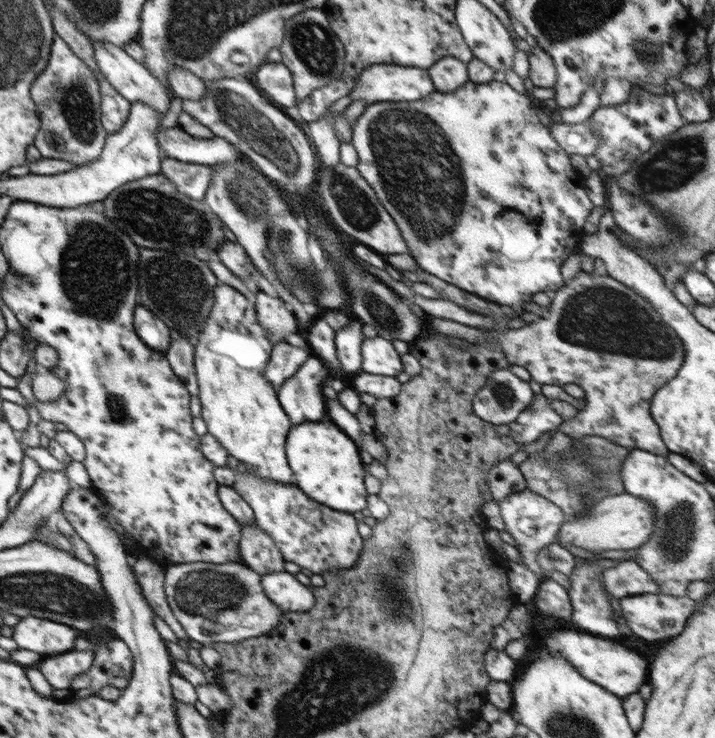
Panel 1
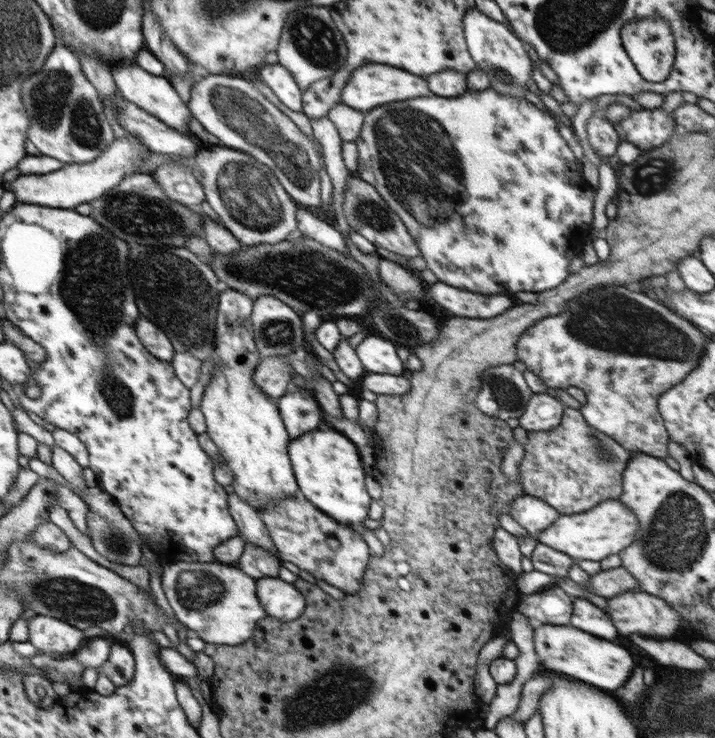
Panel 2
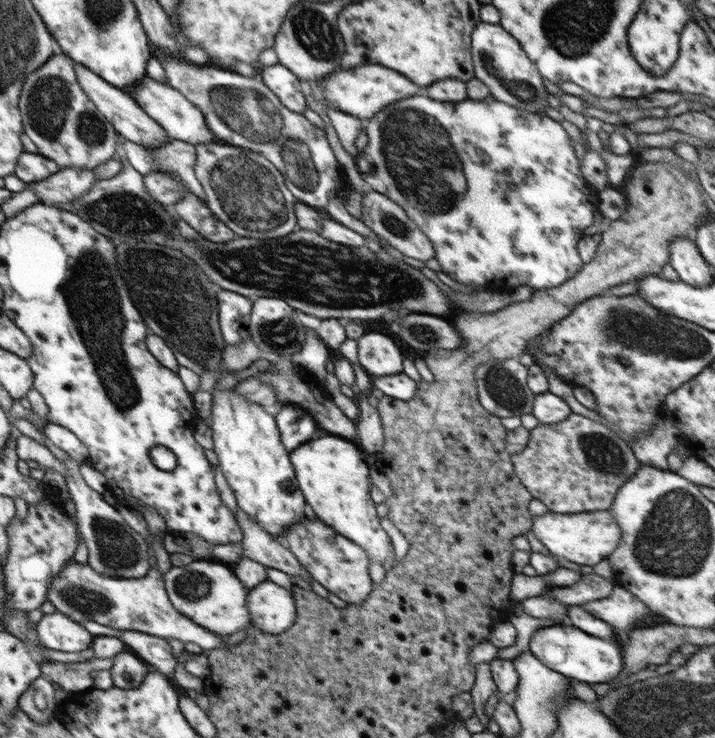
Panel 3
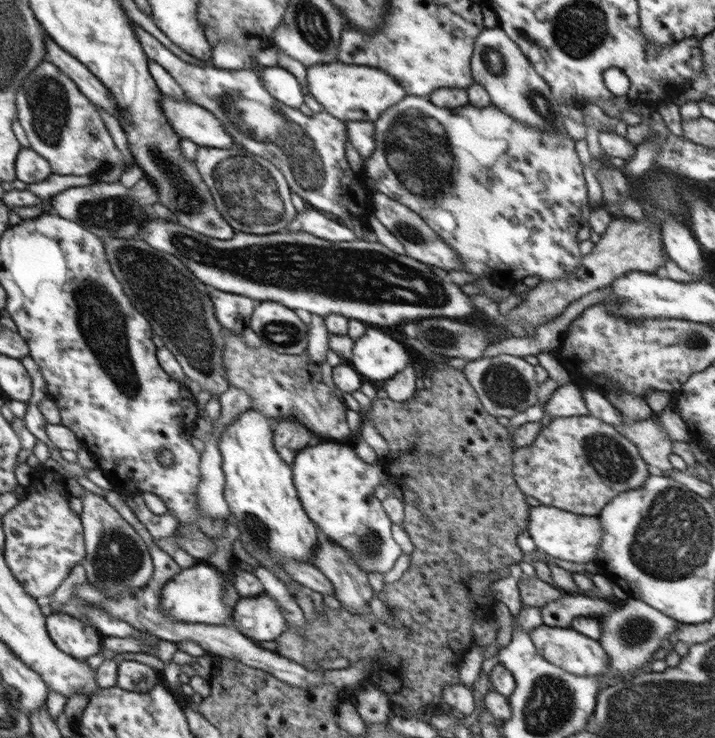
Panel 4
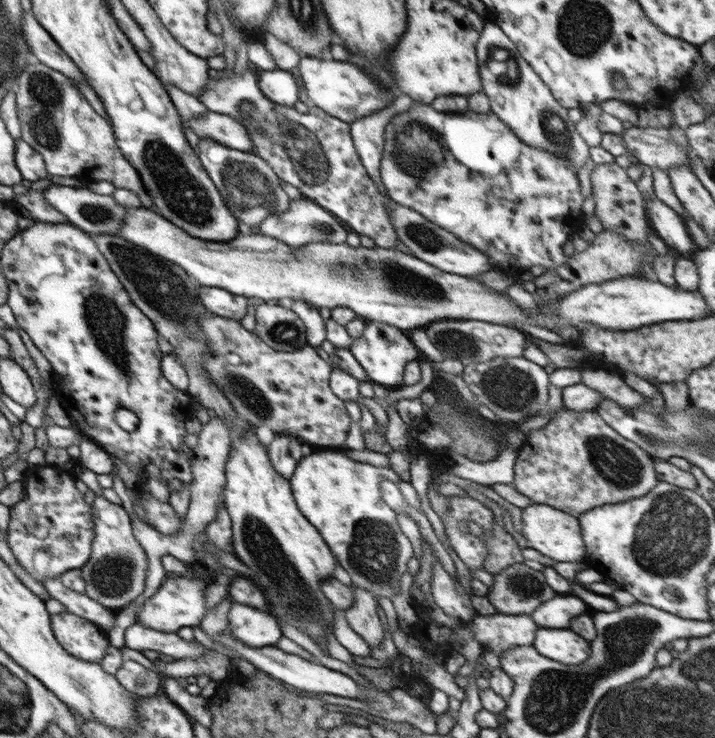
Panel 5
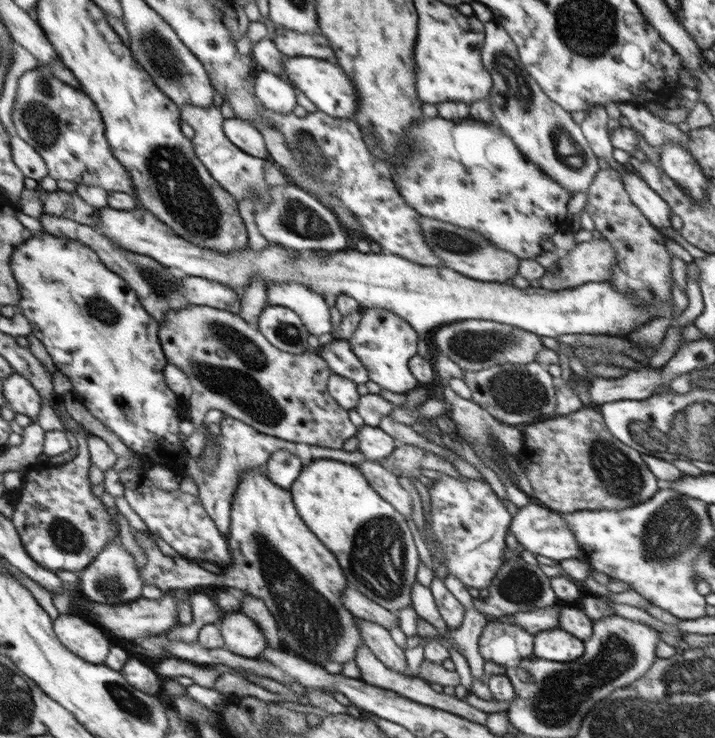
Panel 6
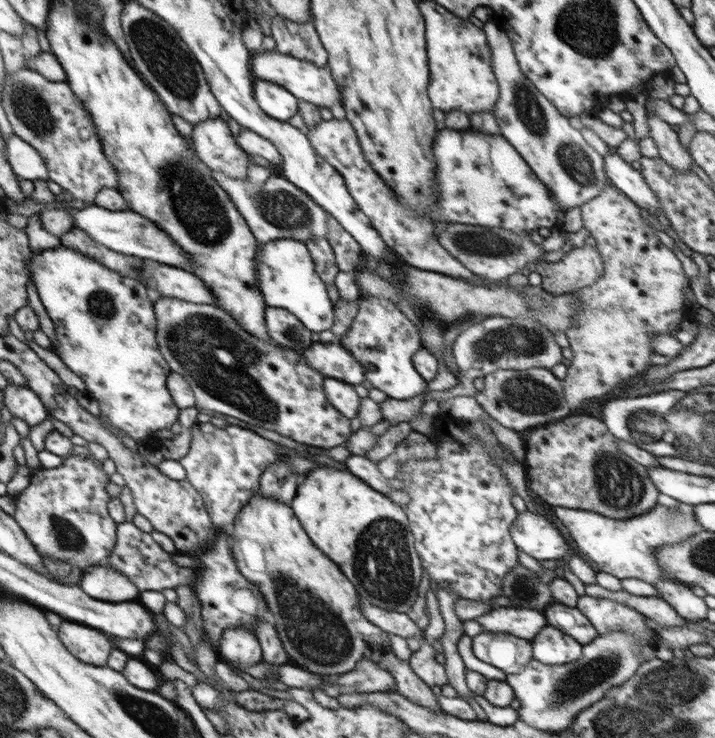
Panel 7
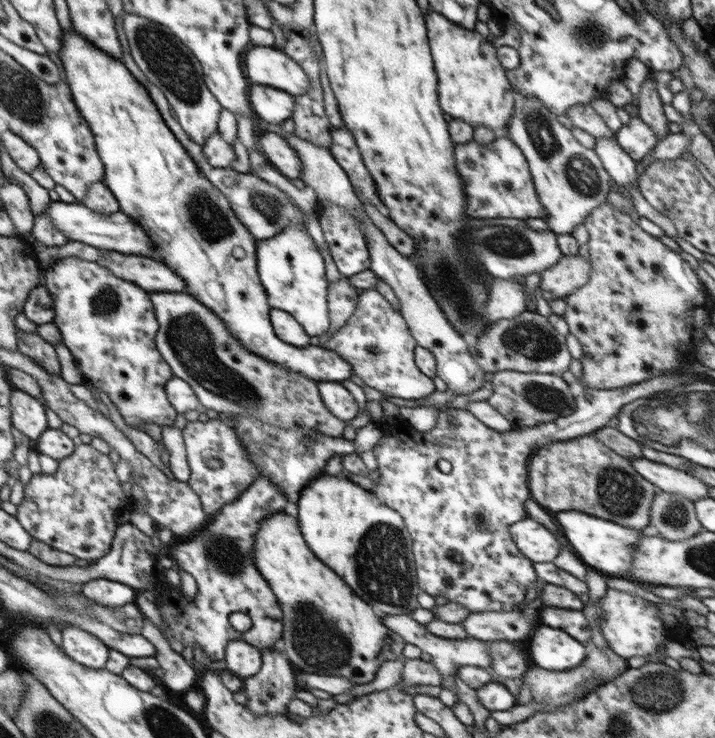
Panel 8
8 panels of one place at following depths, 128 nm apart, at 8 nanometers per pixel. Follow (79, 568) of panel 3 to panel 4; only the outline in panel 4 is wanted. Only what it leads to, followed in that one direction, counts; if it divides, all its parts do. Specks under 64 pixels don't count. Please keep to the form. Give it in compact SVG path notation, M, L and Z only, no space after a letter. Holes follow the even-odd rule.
M114 490L106 491L104 495L105 500L132 526L138 535L142 537L142 540L146 542L148 550L153 562L153 573L149 583L142 588L133 588L129 592L121 594L121 596L115 596L115 598L107 598L107 594L103 593L103 589L96 587L94 583L85 582L85 584L79 584L70 604L77 606L82 614L86 614L86 607L99 606L104 610L107 610L108 614L112 618L118 618L122 622L130 624L134 629L140 632L146 632L146 634L152 634L161 638L162 640L168 640L168 642L179 643L183 640L192 640L196 642L198 646L201 646L206 652L219 655L228 659L236 659L245 664L246 666L256 668L262 671L264 674L271 674L278 680L289 684L290 686L298 686L300 688L308 688L309 686L322 685L328 682L331 688L335 686L352 686L356 682L364 679L364 674L368 673L368 662L354 662L352 666L342 669L326 669L318 668L316 670L308 670L305 666L300 666L300 663L292 662L288 657L278 654L276 651L264 649L253 640L246 638L241 632L233 625L214 626L197 623L186 623L176 621L172 617L166 617L166 613L161 609L161 597L162 587L166 584L167 580L170 580L173 576L176 576L181 571L181 567L172 560L166 552L160 550L154 543L154 538L126 505L125 496Z

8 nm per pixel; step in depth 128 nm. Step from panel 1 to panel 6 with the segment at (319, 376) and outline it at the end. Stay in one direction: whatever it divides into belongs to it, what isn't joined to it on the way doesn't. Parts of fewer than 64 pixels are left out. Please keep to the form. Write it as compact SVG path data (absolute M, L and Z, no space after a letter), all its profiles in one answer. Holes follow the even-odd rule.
M276 450L268 459L264 469L272 483L284 489L284 491L290 491L292 483L298 479L303 467L298 455L292 454L287 450Z

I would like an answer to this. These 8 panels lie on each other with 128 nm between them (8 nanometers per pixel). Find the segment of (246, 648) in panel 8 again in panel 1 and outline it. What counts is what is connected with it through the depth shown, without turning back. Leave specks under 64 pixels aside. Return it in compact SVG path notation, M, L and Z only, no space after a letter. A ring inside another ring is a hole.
M285 570L261 575L261 583L267 597L285 613L307 612L314 606L315 598L309 587Z

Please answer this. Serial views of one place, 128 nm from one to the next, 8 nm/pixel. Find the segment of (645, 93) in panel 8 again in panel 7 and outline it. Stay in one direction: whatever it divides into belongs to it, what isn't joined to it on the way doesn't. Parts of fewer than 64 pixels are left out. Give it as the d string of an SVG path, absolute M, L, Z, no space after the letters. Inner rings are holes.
M647 112L647 119L650 130L649 136L654 139L654 143L658 147L659 157L681 173L693 172L693 166L696 164L693 162L689 151L680 145L679 134L670 127L668 122L656 115L649 115Z

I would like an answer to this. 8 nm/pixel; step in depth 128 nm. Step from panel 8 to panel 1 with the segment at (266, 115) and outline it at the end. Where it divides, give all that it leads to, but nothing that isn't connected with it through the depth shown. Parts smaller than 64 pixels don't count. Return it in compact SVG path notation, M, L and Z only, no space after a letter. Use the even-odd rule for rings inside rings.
M267 62L256 72L258 86L275 104L294 106L298 103L292 74L284 64Z

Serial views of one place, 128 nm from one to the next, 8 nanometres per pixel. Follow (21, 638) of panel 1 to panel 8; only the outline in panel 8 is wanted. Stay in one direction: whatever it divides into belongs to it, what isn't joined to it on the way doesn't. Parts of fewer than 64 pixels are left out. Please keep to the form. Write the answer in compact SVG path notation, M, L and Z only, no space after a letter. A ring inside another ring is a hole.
M64 627L62 631L62 646L76 662L83 663L91 669L105 668L108 660L108 645L102 639L96 638L91 632L75 627Z

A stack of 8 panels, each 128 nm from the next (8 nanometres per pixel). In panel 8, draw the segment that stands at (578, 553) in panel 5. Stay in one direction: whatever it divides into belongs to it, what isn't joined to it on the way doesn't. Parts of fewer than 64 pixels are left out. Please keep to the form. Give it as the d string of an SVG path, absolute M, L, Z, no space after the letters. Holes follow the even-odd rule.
M529 516L510 526L512 541L532 563L553 562L562 548L556 537Z

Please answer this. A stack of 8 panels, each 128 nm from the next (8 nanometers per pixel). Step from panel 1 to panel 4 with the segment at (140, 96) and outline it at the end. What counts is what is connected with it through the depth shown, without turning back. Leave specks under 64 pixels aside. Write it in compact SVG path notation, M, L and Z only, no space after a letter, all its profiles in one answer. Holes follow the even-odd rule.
M163 94L161 107L168 122L181 139L187 139L200 147L232 149L235 147L234 138L224 132L226 127L221 125L209 110L188 100L176 100Z

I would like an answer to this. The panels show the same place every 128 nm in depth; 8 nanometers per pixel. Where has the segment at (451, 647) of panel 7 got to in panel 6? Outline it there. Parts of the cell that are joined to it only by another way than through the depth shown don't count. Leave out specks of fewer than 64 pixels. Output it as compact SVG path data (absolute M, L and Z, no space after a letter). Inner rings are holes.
M439 577L433 578L430 588L447 629L458 629L465 618L463 604L446 588L444 581Z

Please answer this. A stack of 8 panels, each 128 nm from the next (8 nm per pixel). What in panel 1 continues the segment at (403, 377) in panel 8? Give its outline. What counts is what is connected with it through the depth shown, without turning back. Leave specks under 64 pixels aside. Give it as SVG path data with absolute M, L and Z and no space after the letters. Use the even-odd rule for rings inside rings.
M378 335L363 340L361 357L364 373L396 377L403 371L401 356L394 349L392 341Z

